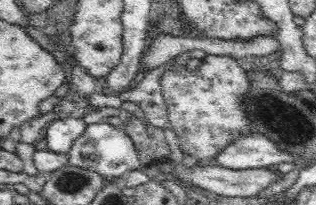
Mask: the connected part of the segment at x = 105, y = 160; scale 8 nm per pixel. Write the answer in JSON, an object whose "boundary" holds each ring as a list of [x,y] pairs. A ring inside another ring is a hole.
{"boundary":[[[90,124],[81,136],[67,155],[72,165],[95,171],[107,177],[109,181],[124,177],[132,171],[145,169],[140,163],[135,144],[122,128],[112,124]]]}

